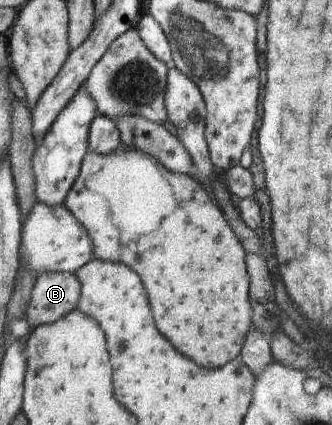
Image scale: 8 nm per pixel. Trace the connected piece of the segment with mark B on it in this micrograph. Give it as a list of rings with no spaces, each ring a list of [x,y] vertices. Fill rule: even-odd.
[[[76,273],[39,276],[26,319],[36,327],[62,321],[81,305],[83,285]]]

